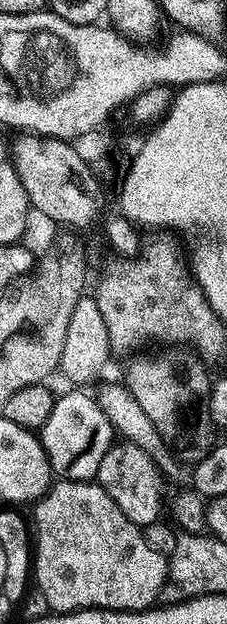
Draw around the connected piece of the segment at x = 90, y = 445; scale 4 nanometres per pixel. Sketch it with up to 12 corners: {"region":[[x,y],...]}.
{"region":[[88,391],[60,393],[38,430],[53,474],[92,481],[114,443]]}

